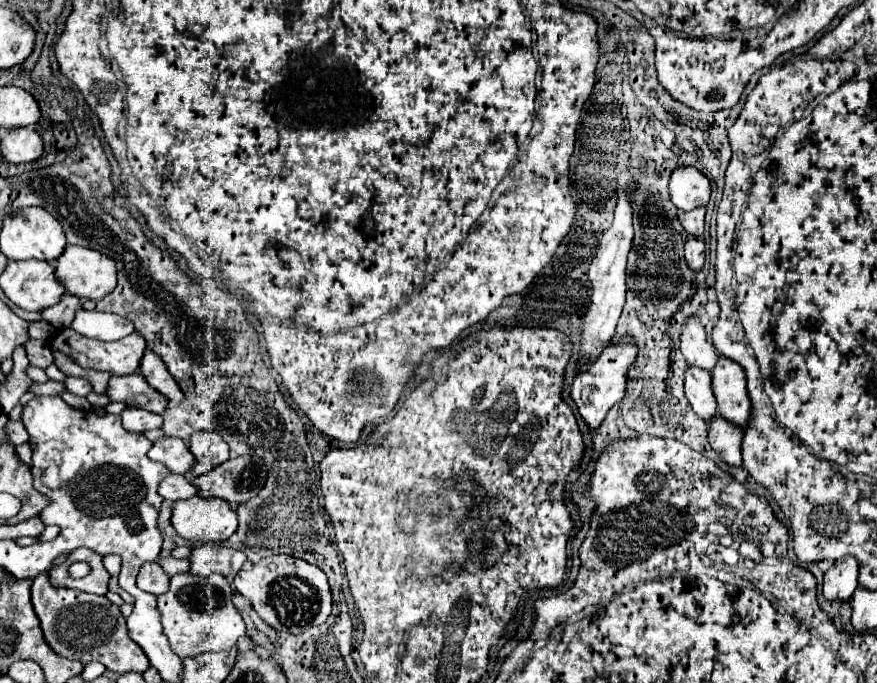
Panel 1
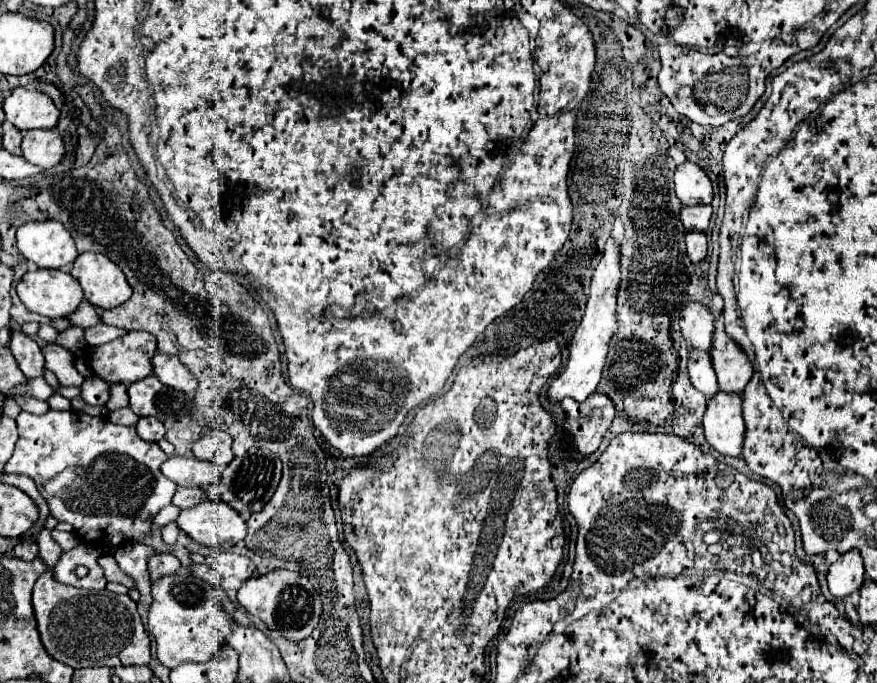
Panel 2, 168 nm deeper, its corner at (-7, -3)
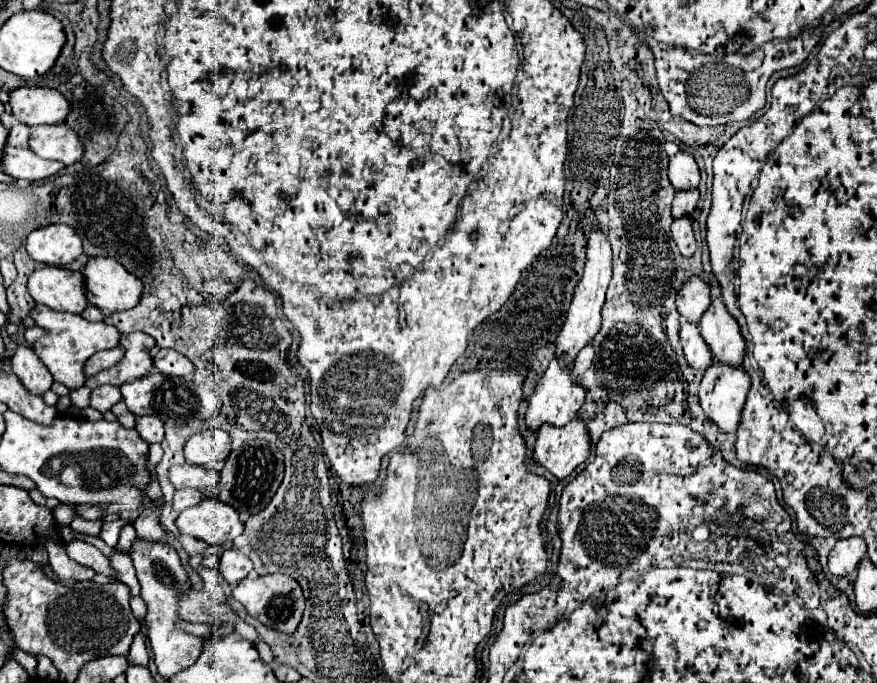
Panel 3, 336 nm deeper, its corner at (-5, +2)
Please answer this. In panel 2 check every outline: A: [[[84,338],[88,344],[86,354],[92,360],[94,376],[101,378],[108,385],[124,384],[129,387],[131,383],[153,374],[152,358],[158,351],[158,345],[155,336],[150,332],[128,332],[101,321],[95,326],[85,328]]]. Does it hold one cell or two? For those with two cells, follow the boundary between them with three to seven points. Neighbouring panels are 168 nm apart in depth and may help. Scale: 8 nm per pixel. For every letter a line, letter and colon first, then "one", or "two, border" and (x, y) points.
A: two, border (127, 333), (99, 346), (88, 347)

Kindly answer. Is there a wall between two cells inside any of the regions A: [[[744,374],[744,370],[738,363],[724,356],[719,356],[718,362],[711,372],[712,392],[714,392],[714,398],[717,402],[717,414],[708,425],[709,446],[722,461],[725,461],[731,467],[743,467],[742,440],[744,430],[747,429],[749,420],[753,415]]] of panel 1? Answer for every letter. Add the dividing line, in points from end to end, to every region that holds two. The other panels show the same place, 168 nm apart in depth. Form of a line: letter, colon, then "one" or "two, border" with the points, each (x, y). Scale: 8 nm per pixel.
A: two, border (717, 414), (720, 414), (743, 430)

